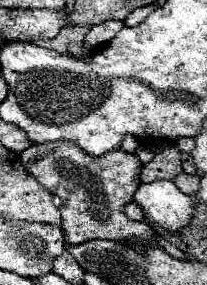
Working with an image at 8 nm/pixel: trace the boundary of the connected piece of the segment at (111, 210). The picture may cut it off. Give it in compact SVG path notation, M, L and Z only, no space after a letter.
M61 141L47 145L31 145L19 157L29 175L33 175L47 191L61 197L61 227L69 245L81 245L93 239L147 239L149 243L163 247L171 257L185 259L183 251L171 241L167 241L163 235L159 235L151 225L131 221L123 213L123 207L133 201L133 195L141 185L141 163L133 153L117 149L109 151L109 155L91 157L75 143Z

